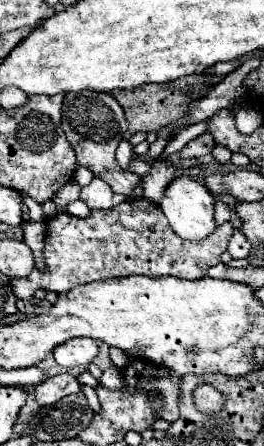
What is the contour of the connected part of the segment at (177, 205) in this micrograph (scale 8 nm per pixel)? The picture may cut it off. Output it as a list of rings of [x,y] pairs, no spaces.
[[[187,175],[175,177],[167,185],[167,189],[159,201],[159,207],[165,213],[165,217],[169,219],[169,225],[183,239],[205,239],[207,233],[211,233],[215,229],[213,205],[215,205],[215,201],[213,201],[213,195],[207,191],[207,187]]]

